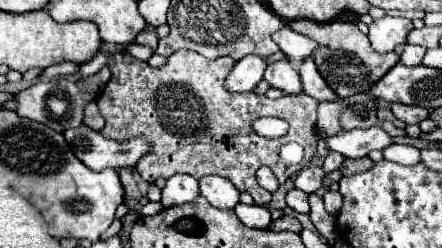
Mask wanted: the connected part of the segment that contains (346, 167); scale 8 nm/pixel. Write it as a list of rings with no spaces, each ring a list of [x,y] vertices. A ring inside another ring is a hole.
[[[348,158],[348,160],[344,160],[344,162],[342,162],[340,170],[342,170],[342,174],[344,174],[344,176],[348,176],[348,174],[364,172],[364,170],[368,170],[370,166],[372,166],[372,160],[370,160],[370,158],[358,158],[358,160]]]

